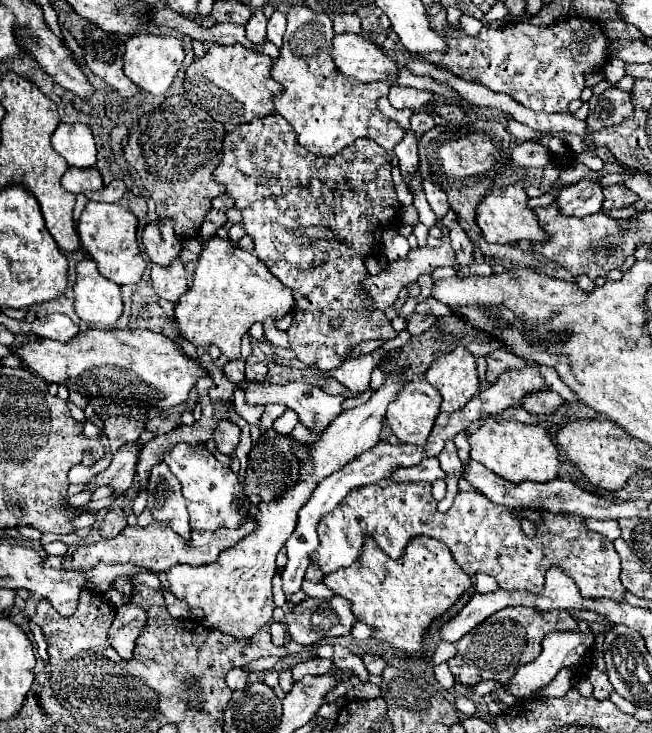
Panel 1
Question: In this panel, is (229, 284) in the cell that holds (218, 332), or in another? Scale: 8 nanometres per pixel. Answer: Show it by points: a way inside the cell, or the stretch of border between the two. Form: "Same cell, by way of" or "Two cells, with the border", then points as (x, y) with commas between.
Same cell, by way of (228, 309)

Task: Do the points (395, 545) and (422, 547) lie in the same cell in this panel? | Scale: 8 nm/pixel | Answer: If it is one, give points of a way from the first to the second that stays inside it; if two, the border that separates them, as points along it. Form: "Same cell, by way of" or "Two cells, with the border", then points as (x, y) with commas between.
Two cells, with the border (369, 538), (372, 538), (377, 543), (377, 546), (393, 560), (403, 557), (409, 542), (419, 536), (439, 540), (450, 551)

